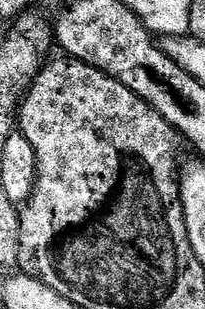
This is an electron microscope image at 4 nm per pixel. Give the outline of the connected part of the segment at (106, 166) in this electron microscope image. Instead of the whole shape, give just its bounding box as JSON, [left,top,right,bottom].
[18,58,186,282]

